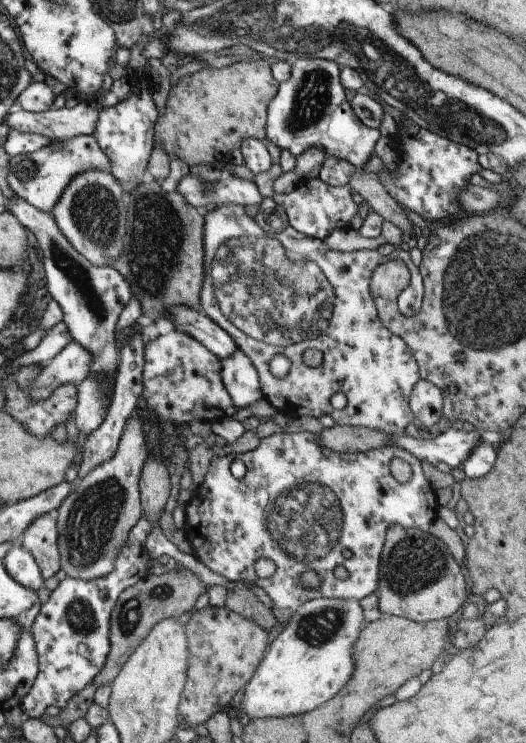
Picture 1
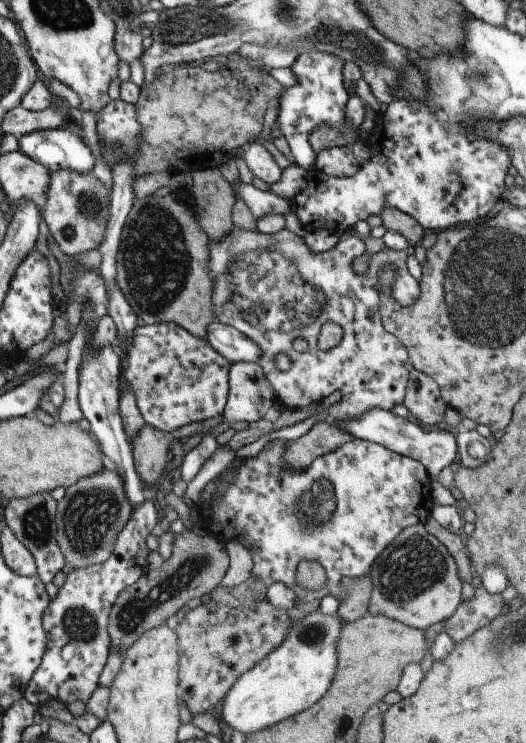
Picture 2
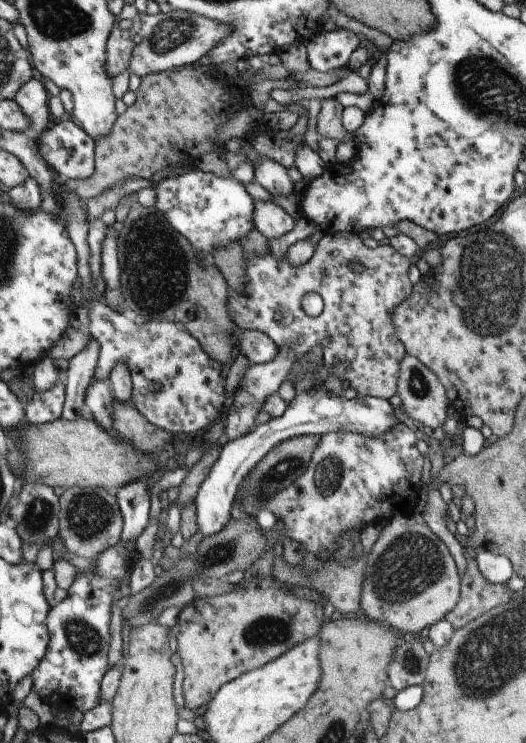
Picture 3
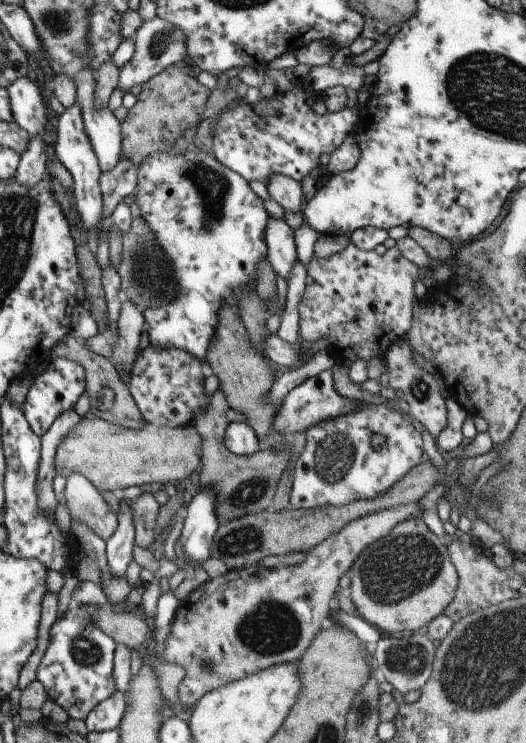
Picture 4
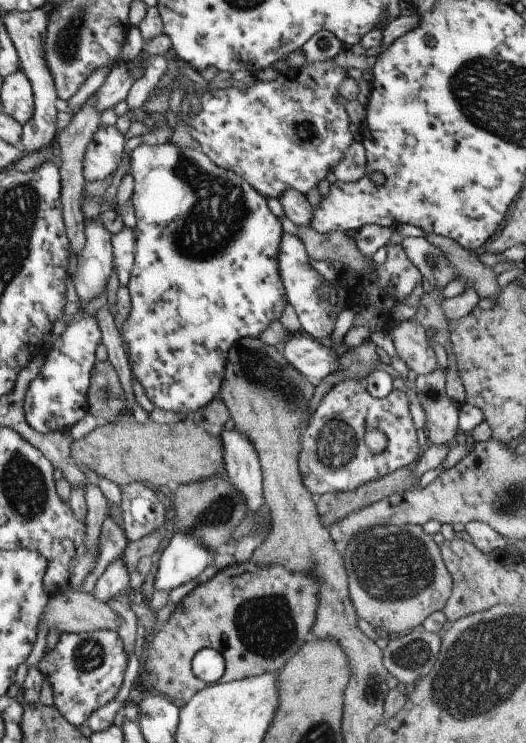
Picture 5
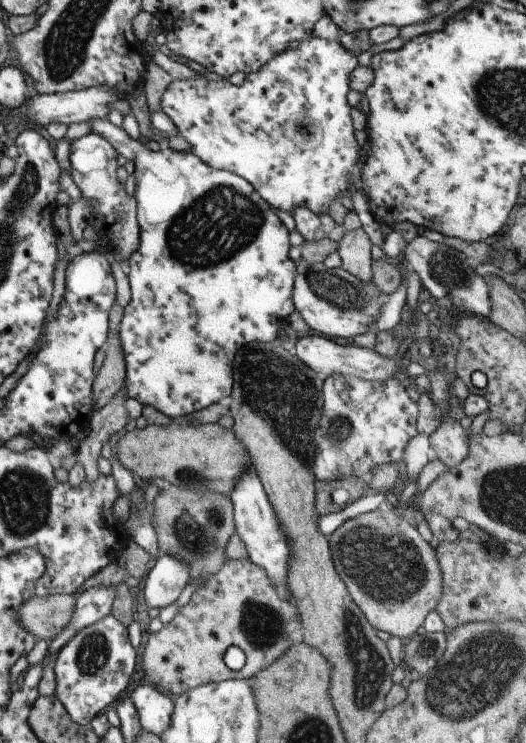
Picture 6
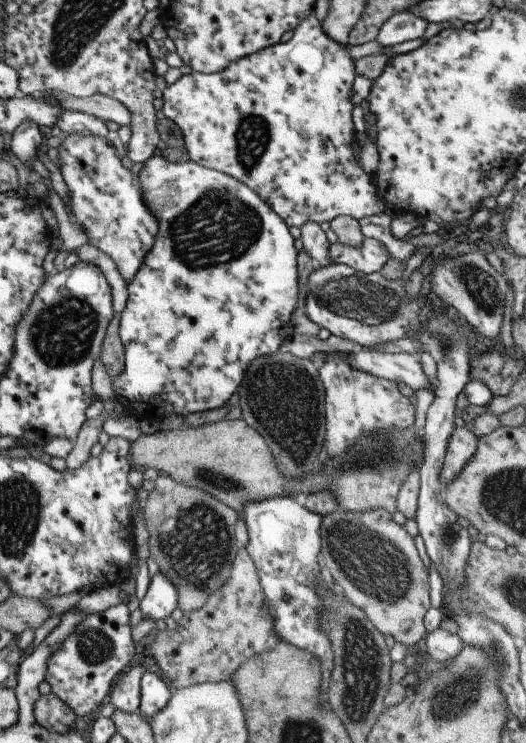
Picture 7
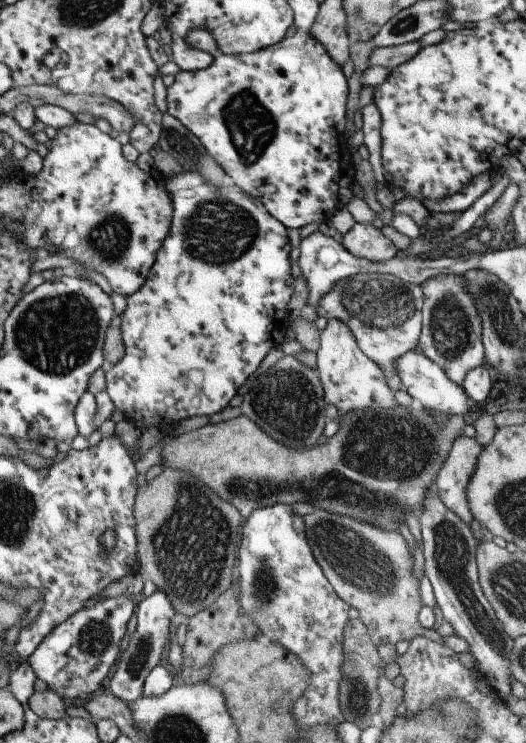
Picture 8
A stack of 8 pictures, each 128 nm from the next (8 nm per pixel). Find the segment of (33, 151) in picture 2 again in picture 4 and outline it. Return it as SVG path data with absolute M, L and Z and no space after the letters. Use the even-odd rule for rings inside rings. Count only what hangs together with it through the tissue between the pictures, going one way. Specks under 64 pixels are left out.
M77 101L60 115L58 124L54 127L53 132L54 142L52 142L52 145L55 150L55 156L71 174L75 208L83 216L83 224L86 230L89 228L96 229L101 236L103 200L99 178L101 177L102 170L98 157L95 155L89 136L87 135L81 115L81 108Z

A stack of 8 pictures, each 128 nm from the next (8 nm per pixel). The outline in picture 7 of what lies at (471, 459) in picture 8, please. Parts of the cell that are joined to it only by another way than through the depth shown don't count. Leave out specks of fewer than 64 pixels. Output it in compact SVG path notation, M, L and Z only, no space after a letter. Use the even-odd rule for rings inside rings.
M456 427L450 435L440 480L444 486L449 485L452 479L466 466L466 463L477 449L477 436L467 427Z

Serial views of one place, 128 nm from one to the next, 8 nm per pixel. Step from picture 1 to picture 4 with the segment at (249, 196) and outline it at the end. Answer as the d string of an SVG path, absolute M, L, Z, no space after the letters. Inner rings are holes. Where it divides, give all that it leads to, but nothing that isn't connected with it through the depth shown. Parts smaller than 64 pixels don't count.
M269 218L265 228L266 256L275 274L288 278L288 273L297 258L295 232L284 219Z

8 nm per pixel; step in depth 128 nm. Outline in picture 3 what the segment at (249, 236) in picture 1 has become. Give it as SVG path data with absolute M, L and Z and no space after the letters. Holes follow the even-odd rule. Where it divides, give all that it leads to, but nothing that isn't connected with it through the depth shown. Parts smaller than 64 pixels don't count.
M353 232L324 234L312 257L301 266L292 266L288 261L287 252L282 259L276 258L270 251L244 260L245 285L238 290L229 288L227 294L227 309L231 321L244 331L256 330L266 334L275 342L278 350L287 345L296 346L293 350L295 354L293 370L286 378L288 382L296 383L297 387L303 383L316 386L316 384L322 385L326 378L336 376L342 382L350 382L350 388L356 390L356 398L369 396L388 401L391 396L397 394L399 368L407 352L395 333L391 312L413 291L414 285L408 277L408 269L413 260L400 254L391 245L380 245L373 249L366 247L359 235ZM356 259L362 263L364 268L362 274L354 274L348 267L348 262ZM310 292L320 294L324 302L322 312L315 317L306 314L300 305L302 297ZM317 344L324 347L322 363L319 370L302 380L297 377L298 362Z

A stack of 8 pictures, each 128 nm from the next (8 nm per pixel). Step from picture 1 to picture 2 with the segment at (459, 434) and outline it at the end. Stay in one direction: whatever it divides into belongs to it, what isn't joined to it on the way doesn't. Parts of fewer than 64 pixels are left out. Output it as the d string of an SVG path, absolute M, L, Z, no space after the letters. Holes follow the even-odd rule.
M372 409L365 412L361 417L353 417L348 421L336 421L343 429L346 429L354 438L381 444L395 453L413 458L422 463L429 477L437 480L438 473L442 468L452 464L456 458L457 440L449 431L424 432L417 424L382 409Z

